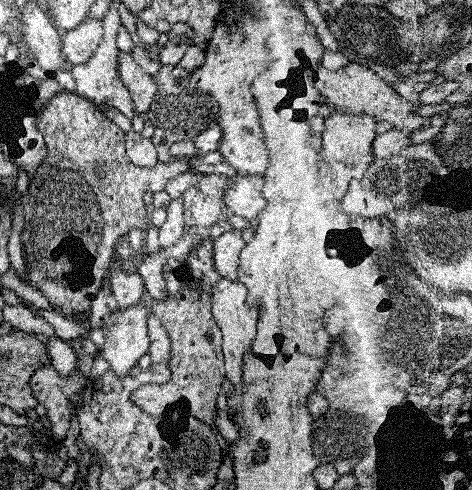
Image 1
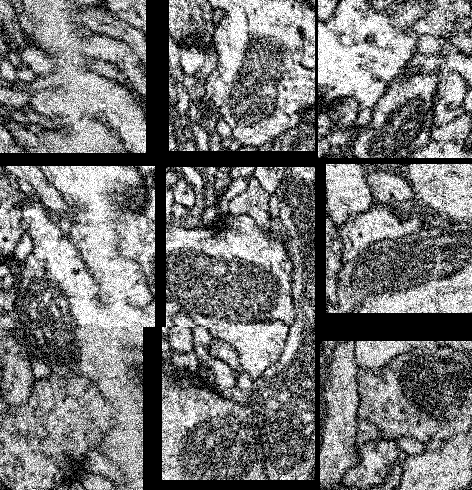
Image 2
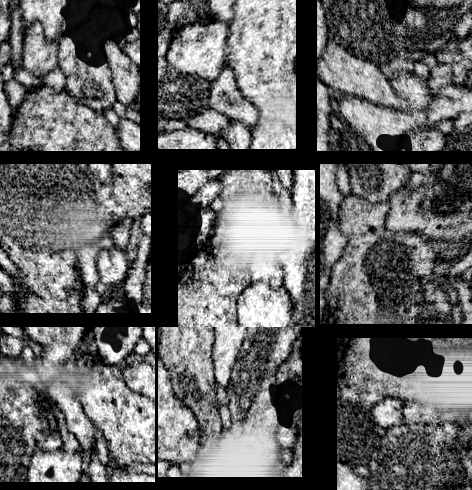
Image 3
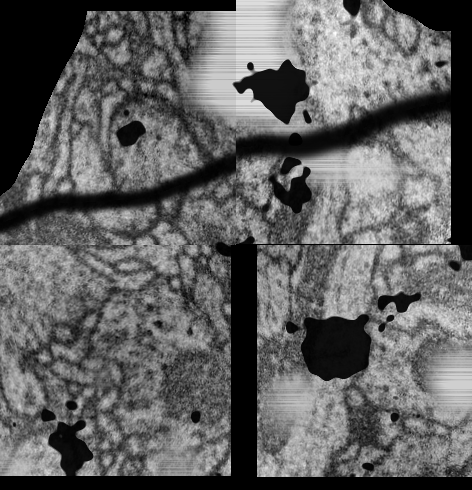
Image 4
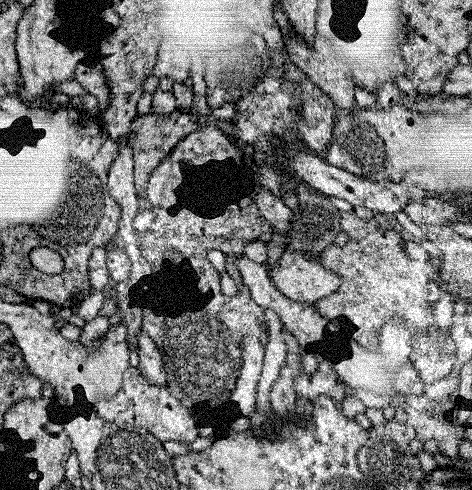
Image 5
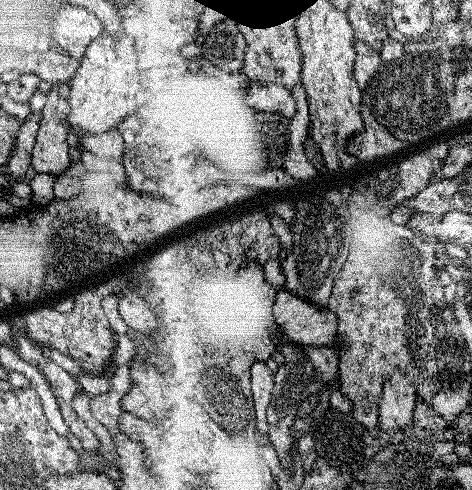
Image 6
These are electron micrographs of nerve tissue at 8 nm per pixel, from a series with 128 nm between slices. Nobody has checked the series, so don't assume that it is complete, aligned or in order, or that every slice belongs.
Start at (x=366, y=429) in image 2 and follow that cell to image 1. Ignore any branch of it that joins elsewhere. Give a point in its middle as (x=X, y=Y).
(x=318, y=406)

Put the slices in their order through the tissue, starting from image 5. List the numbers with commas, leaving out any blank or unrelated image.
5, 6, 3, 1, 4, 2

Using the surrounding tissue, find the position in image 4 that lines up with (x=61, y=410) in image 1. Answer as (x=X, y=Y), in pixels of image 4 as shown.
(x=70, y=332)

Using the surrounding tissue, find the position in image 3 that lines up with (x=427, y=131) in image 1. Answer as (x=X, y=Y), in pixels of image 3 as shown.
(x=444, y=140)

